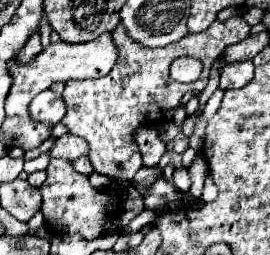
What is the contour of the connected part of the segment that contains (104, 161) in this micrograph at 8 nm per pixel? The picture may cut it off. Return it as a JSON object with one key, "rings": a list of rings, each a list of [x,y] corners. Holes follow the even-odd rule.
{"rings":[[[230,17],[226,21],[216,21],[208,31],[186,35],[176,43],[170,43],[160,49],[148,49],[132,39],[128,39],[122,25],[118,25],[110,37],[118,49],[118,59],[112,71],[104,77],[96,79],[82,79],[82,81],[68,81],[64,87],[64,103],[66,115],[62,123],[66,125],[68,133],[82,137],[88,147],[88,159],[92,167],[108,175],[112,179],[132,179],[136,171],[142,167],[142,155],[138,143],[134,139],[136,129],[140,125],[160,125],[166,119],[166,113],[180,105],[186,91],[202,91],[208,83],[210,65],[212,61],[228,47],[234,45],[250,35],[250,25],[240,17]],[[188,55],[202,61],[202,75],[198,81],[180,83],[170,77],[170,65],[174,59]]]}

